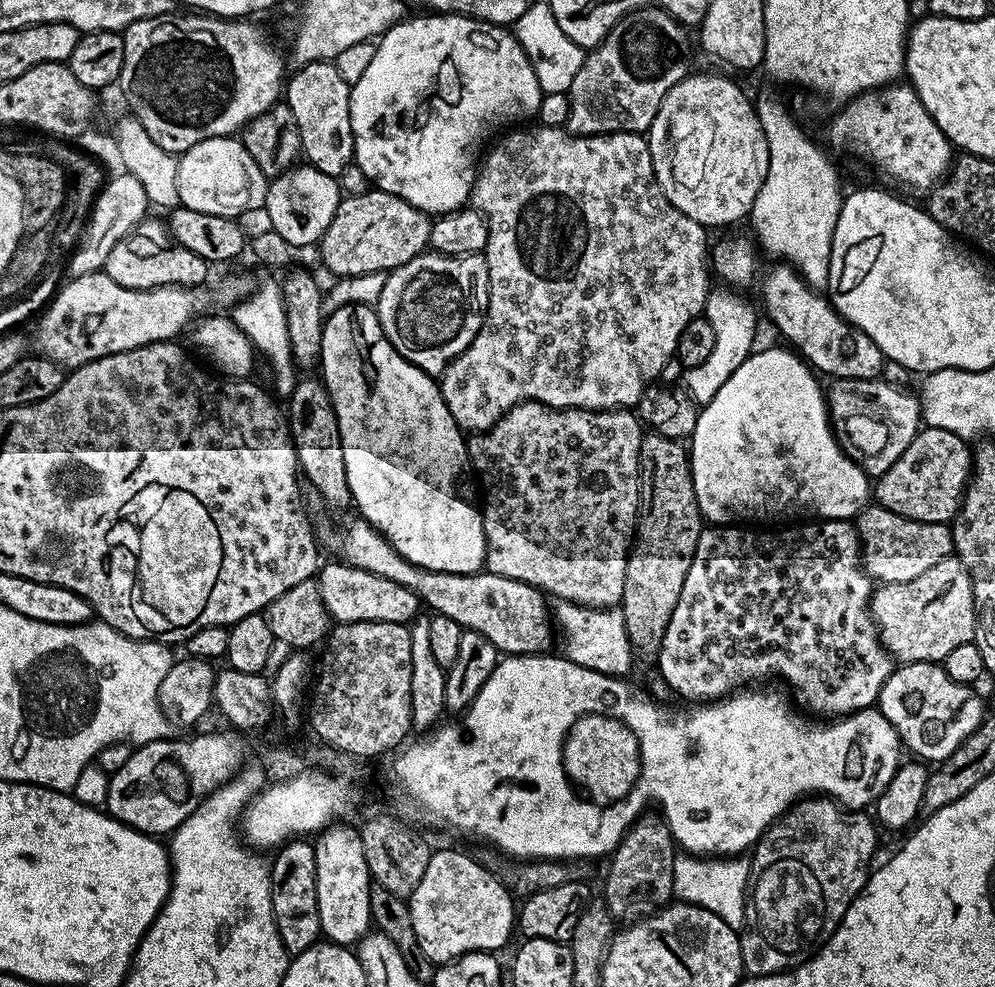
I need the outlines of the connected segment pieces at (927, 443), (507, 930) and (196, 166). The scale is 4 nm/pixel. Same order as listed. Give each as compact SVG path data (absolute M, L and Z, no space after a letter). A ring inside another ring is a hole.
M927 426L921 427L920 431L902 450L902 454L886 470L874 484L875 503L882 505L886 510L894 514L902 514L902 518L910 518L918 522L938 522L948 524L955 520L956 511L960 508L960 501L964 498L964 490L972 474L973 449L969 441L961 438L958 434L950 434L950 430L938 430Z
M452 848L433 851L430 862L426 866L426 874L422 874L422 882L413 890L407 901L408 913L412 916L414 934L420 943L420 956L433 960L439 966L465 956L468 952L499 953L499 948L511 938L518 924L518 908L512 905L512 896L500 885L496 876L491 876L476 860L471 860L464 852L455 852Z
M234 136L203 139L181 153L177 161L177 194L183 207L233 218L240 217L245 210L263 209L270 182L241 139Z

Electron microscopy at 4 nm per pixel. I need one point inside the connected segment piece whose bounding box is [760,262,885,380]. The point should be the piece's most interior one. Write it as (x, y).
(819, 335)

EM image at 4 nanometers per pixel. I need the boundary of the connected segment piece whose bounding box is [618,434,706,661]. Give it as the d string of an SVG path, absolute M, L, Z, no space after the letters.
M645 435L640 441L640 515L636 517L636 535L626 562L626 586L622 586L618 605L625 618L630 646L639 659L641 656L644 660L655 661L659 657L662 638L666 638L666 626L670 626L670 614L674 614L674 606L678 606L686 570L690 570L690 562L694 562L694 550L705 527L692 485L689 449L679 439Z

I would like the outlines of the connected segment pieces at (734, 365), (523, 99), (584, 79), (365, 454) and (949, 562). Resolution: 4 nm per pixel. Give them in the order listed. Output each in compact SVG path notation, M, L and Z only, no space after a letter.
M728 286L713 287L709 291L704 303L703 316L708 319L710 326L714 326L714 350L706 357L706 362L702 366L694 366L683 373L684 384L688 387L687 395L691 397L697 405L703 406L722 390L722 382L742 366L744 359L752 355L756 340L756 312L739 296L739 291Z
M455 14L424 15L428 16L416 16L413 20L405 18L379 37L374 59L370 62L366 74L362 74L362 78L358 78L358 82L351 85L350 118L352 119L352 133L354 134L354 146L356 147L354 164L365 172L369 181L379 191L394 194L408 202L410 206L423 212L443 214L445 212L455 212L457 208L465 207L469 203L472 195L472 185L476 183L478 161L482 156L482 152L479 152L476 148L482 147L481 149L483 149L485 147L484 139L495 128L505 127L504 129L507 129L509 126L531 121L528 119L531 116L533 119L539 113L542 93L538 78L534 74L534 66L530 66L530 58L526 58L522 46L507 27L499 24L487 24L484 20L473 20L471 16Z
M658 6L627 12L610 34L606 34L604 41L585 55L578 74L574 74L574 82L567 90L570 102L567 131L573 136L603 136L609 132L647 133L662 106L662 98L666 98L669 90L689 75L687 35L684 25L670 18L670 14Z
M347 304L338 310L327 313L322 330L322 350L320 351L319 371L322 373L324 386L327 388L332 405L338 418L338 430L342 434L342 454L346 457L346 482L350 482L352 504L357 508L359 515L374 530L378 530L394 546L394 550L406 562L414 566L422 566L431 572L445 572L446 574L470 574L484 568L486 554L486 538L484 537L484 514L481 505L468 492L460 487L464 484L464 467L469 467L468 446L465 433L456 425L446 402L440 393L440 385L433 377L428 376L418 366L414 366L386 338L376 317L375 307L367 304Z
M955 554L942 558L938 566L930 566L930 570L918 574L918 578L910 578L910 582L880 584L873 591L870 611L872 620L876 623L876 633L880 635L880 645L893 661L900 664L942 662L946 654L950 654L950 650L955 650L963 644L971 644L976 629L974 590L970 582L970 574Z

